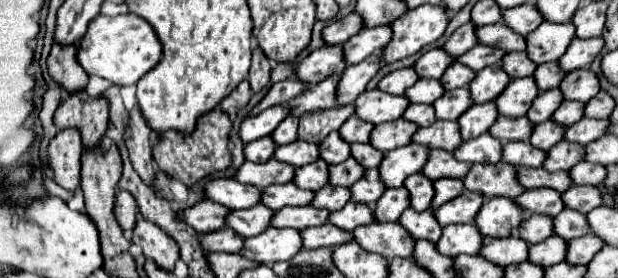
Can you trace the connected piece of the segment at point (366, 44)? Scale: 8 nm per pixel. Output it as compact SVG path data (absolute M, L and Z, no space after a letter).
M383 25L379 29L361 29L357 35L343 43L343 59L347 65L355 65L371 53L379 53L383 45L387 45L387 41L391 41L389 25Z

